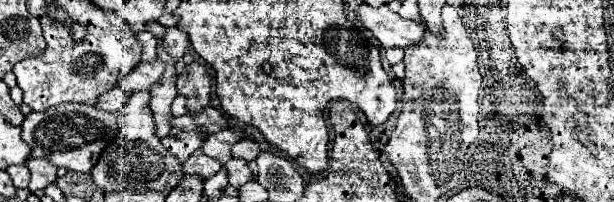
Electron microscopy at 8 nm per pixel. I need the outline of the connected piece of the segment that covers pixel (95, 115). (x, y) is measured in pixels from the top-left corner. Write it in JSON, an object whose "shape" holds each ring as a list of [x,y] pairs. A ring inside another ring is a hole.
{"shape":[[[62,103],[48,111],[32,111],[22,123],[22,139],[32,147],[32,159],[44,157],[56,167],[90,173],[106,145],[120,137],[120,113],[94,109],[94,105]]]}

